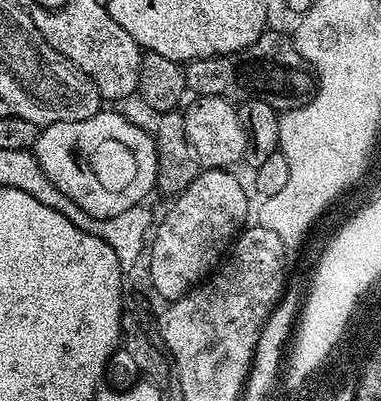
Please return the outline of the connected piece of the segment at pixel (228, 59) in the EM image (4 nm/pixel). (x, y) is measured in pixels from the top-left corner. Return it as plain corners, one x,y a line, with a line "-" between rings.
269,29
262,33
251,46
240,52
197,58
185,63
184,69
186,72
186,89
191,95
200,98
216,96
235,104
247,102
250,98
262,98
264,104
272,104
272,108
279,112
295,110
304,104
308,104
310,99
314,97
316,89
316,75
304,60
304,56
300,56
300,52
294,46
293,37

